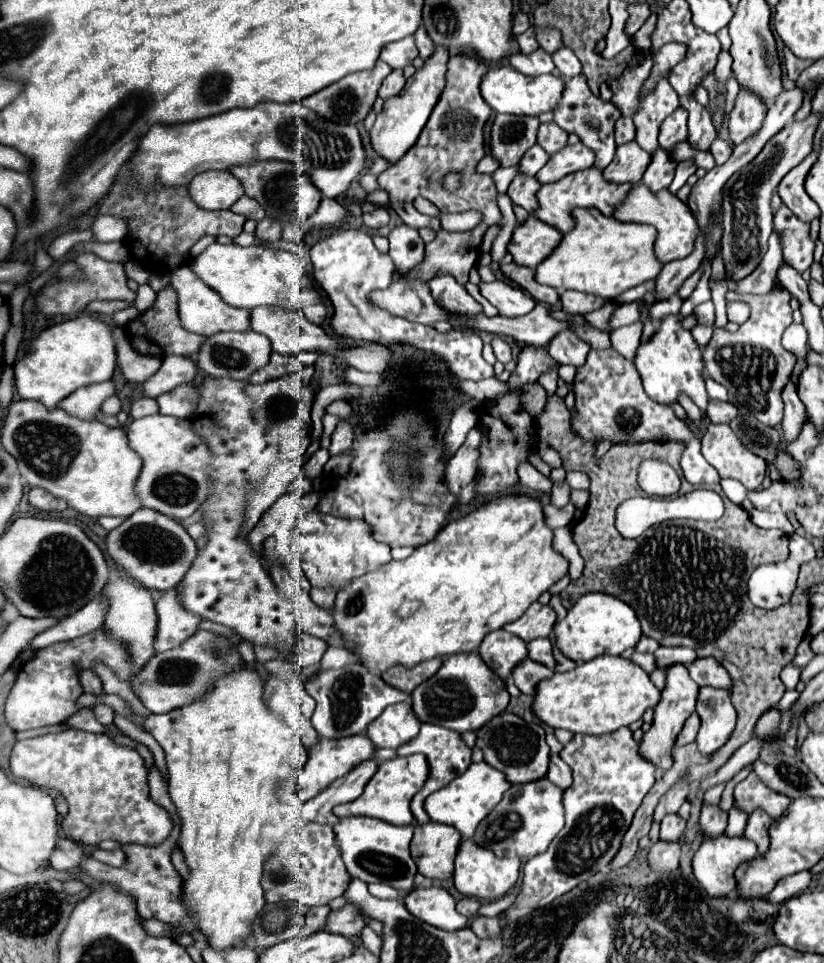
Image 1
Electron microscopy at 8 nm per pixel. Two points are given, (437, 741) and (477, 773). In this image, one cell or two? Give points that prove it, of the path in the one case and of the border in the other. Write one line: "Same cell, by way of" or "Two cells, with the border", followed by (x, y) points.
Two cells, with the border (430, 821), (429, 815), (424, 809), (425, 800), (433, 792), (444, 788), (449, 782), (457, 779), (457, 776), (461, 776), (472, 763)

